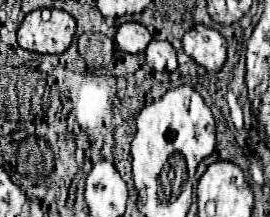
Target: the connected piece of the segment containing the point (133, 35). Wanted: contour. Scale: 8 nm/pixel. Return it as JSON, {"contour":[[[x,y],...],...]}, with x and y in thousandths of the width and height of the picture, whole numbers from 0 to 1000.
{"contour":[[[459,106],[437,124],[430,198],[459,244],[533,244],[556,189],[563,189],[563,161],[519,106]]]}

